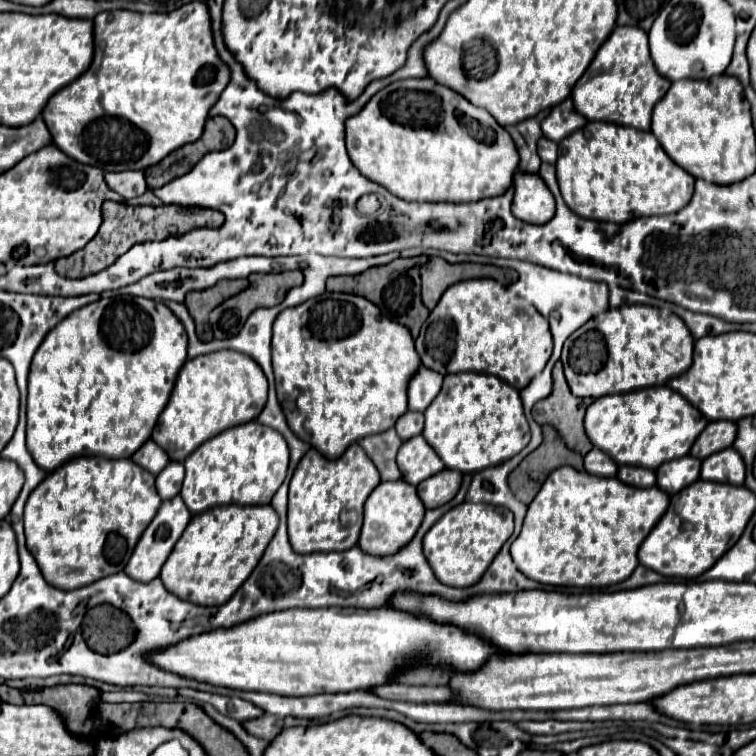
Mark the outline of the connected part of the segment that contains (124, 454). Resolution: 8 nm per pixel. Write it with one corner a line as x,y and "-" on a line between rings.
114,296
114,298
100,298
88,306
82,306
82,310
74,310
74,314
66,316
50,334
46,334
42,346
36,350
32,364
30,364
30,374
28,374
28,404
26,404
26,416
28,416
28,426
26,426
26,444
28,452
32,454
34,462
52,472
64,462
68,462
74,456
106,456
106,458
130,458
152,434
152,428
156,426
156,420
160,412
164,410
174,380
186,362
186,346
188,346
188,336
178,320
178,316
162,302
148,300
148,298
138,298
138,296

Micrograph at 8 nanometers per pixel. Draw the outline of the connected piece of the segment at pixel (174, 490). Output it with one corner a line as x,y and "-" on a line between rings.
168,462
168,466
156,476
156,490
162,500
170,500
180,492
184,480
184,466
180,462

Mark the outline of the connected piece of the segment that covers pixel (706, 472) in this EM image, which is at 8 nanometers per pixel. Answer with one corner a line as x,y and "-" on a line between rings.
726,448
702,460
700,478
714,480
714,482
726,482
726,484
742,484
744,472
746,470
744,470
742,456
734,448

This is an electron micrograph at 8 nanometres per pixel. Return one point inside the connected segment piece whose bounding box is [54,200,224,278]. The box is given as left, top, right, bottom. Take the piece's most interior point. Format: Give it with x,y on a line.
124,225

